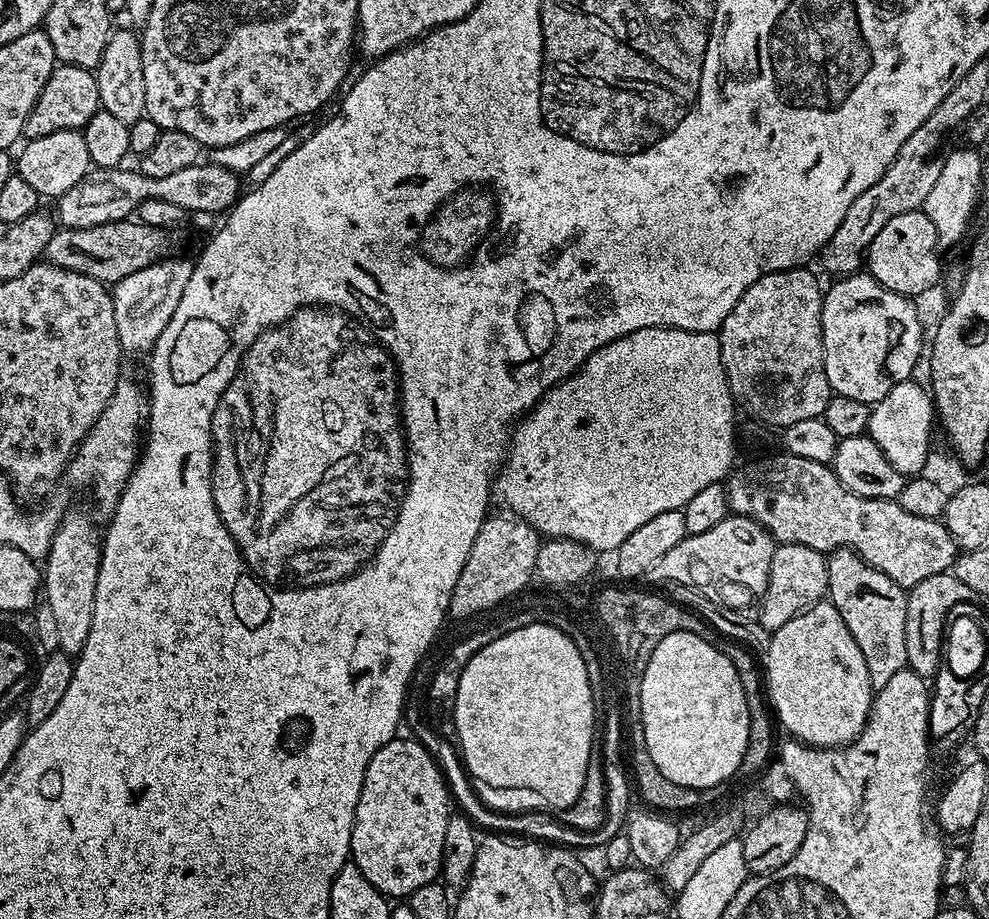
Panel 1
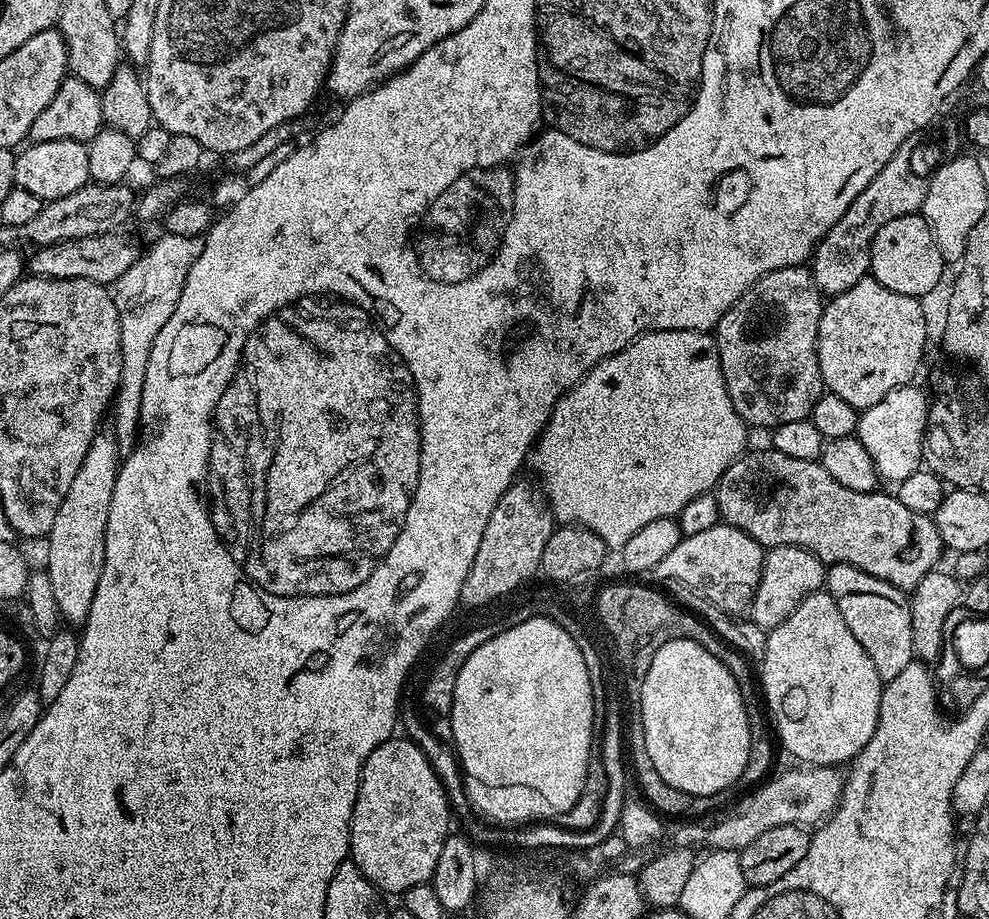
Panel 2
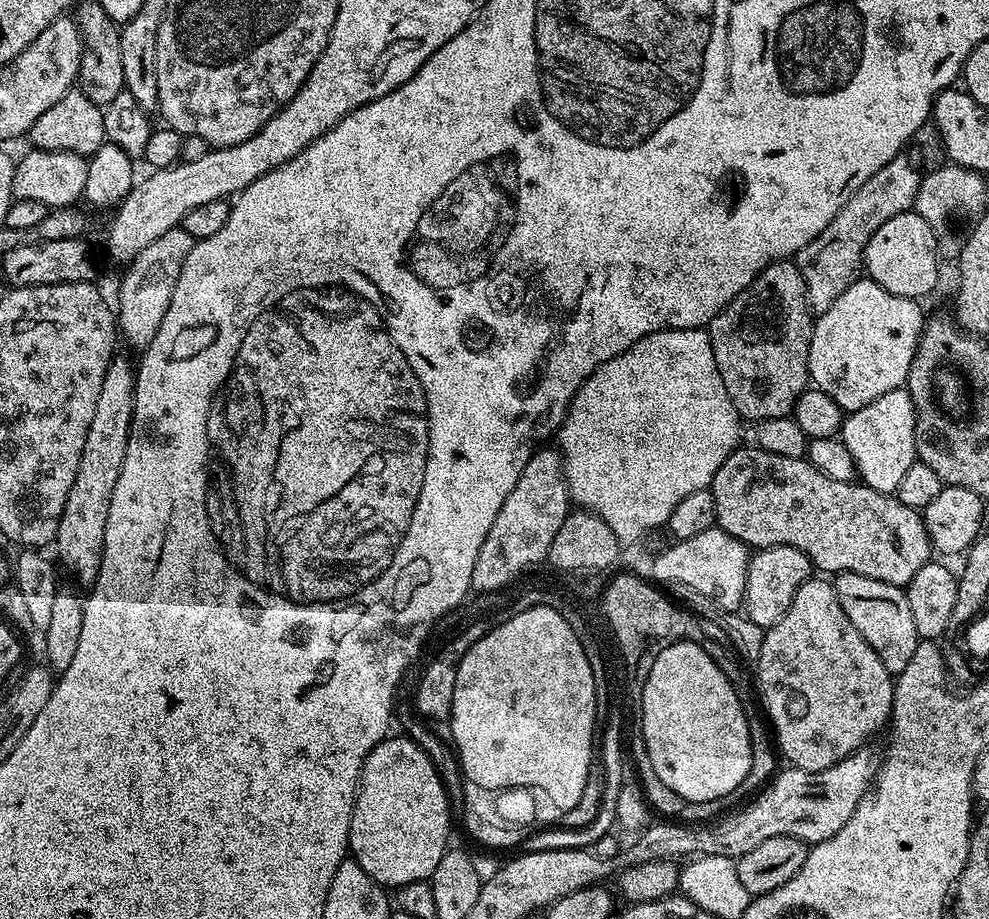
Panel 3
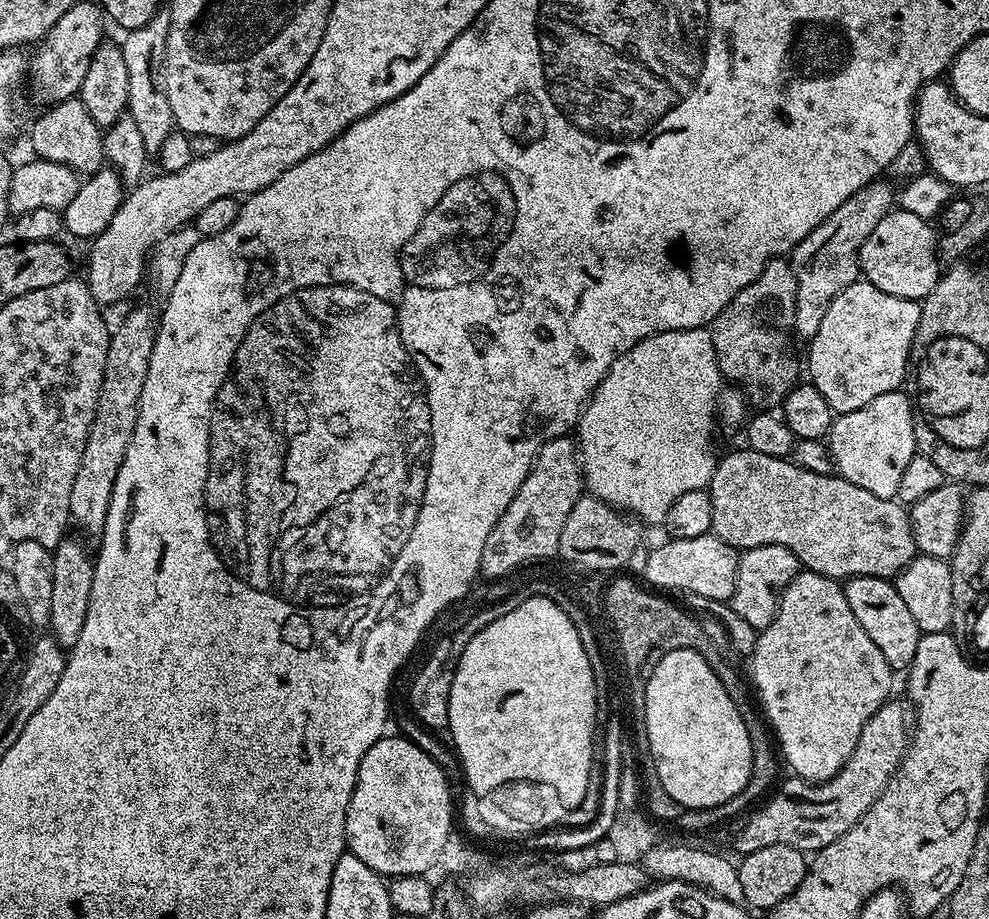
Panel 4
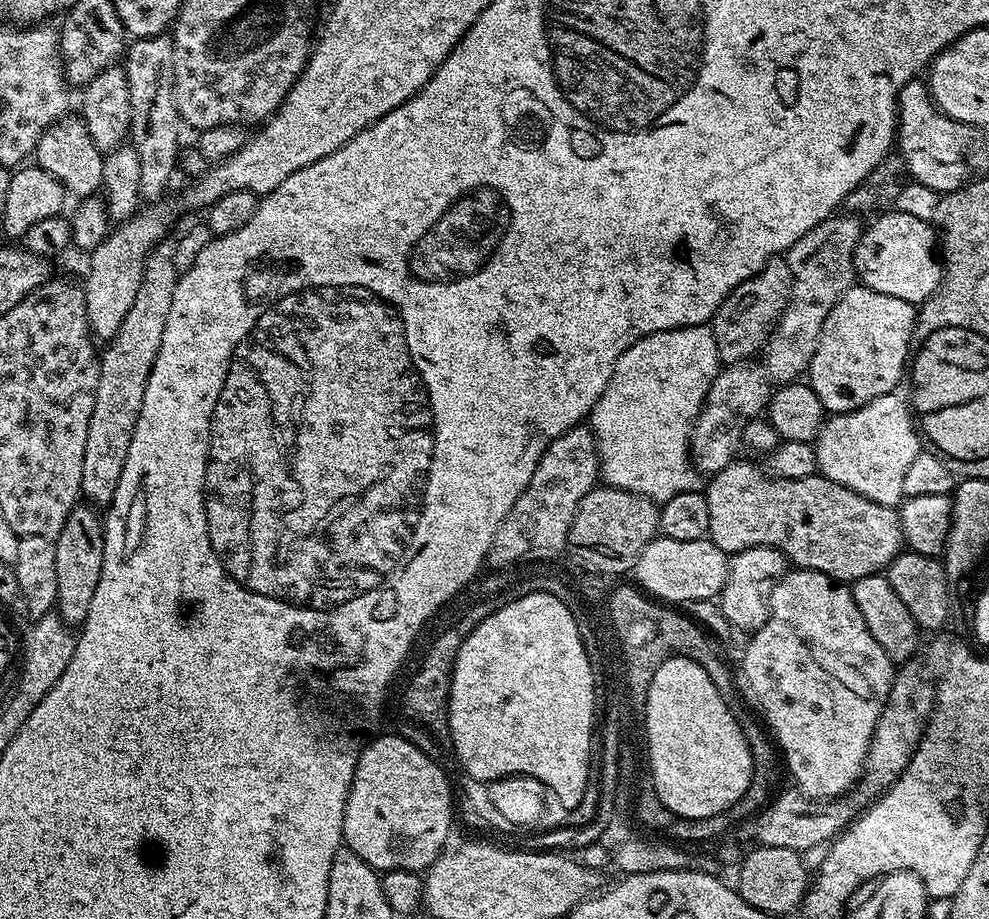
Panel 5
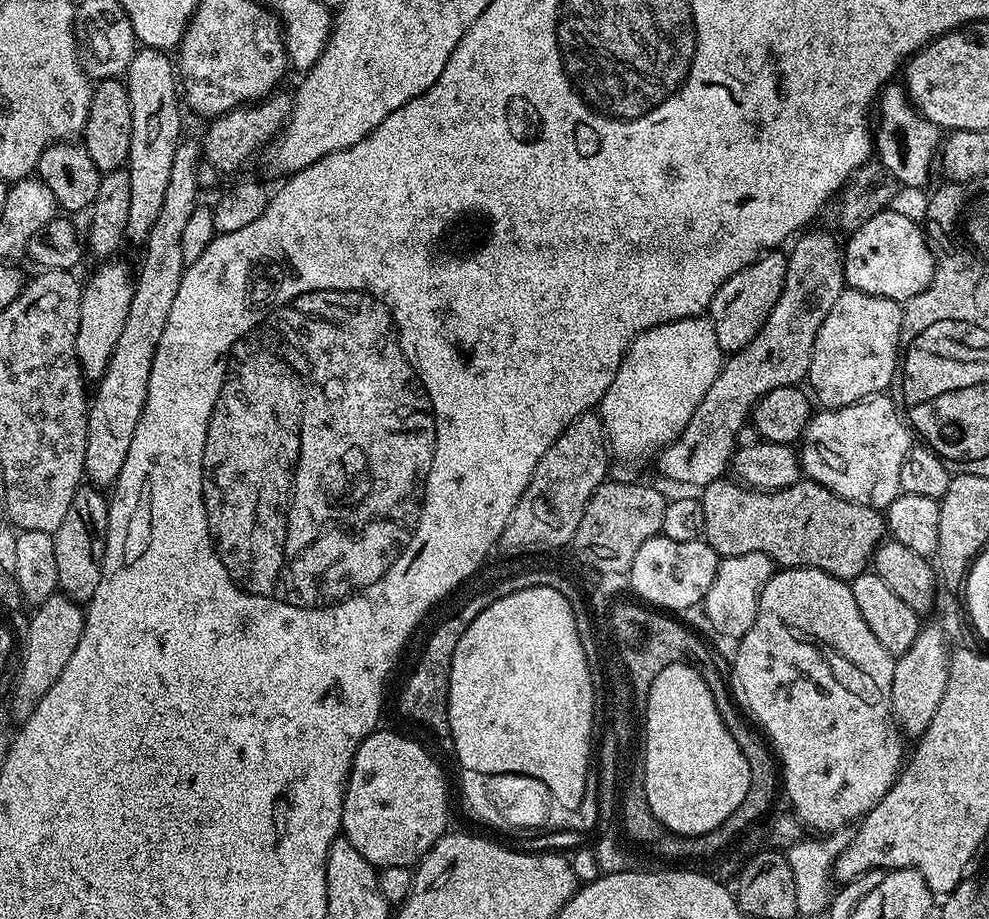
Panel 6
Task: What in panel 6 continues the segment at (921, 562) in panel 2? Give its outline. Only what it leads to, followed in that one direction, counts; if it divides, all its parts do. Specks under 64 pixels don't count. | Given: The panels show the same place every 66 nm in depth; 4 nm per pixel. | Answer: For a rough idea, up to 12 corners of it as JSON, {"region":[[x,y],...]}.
{"region":[[801,478],[699,493],[720,557],[766,554],[851,582],[886,536],[877,509]]}

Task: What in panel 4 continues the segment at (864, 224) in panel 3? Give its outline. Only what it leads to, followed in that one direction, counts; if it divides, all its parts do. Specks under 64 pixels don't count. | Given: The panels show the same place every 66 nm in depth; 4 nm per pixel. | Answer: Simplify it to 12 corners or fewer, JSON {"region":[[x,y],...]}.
{"region":[[877,178],[790,253],[795,335],[811,341],[894,208]]}

